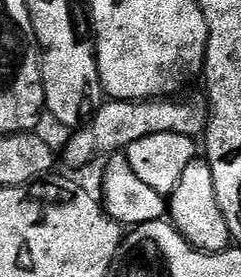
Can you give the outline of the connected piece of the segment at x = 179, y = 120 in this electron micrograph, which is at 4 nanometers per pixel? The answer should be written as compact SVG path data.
M151 99L148 101L107 100L98 106L98 112L77 131L69 134L70 142L60 157L74 169L82 169L97 157L125 151L130 144L145 136L159 134L184 135L198 139L210 124L210 111L205 100L182 101L178 99Z

